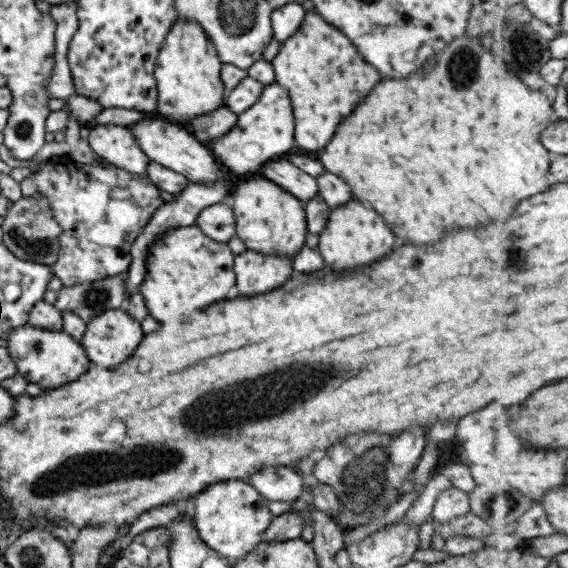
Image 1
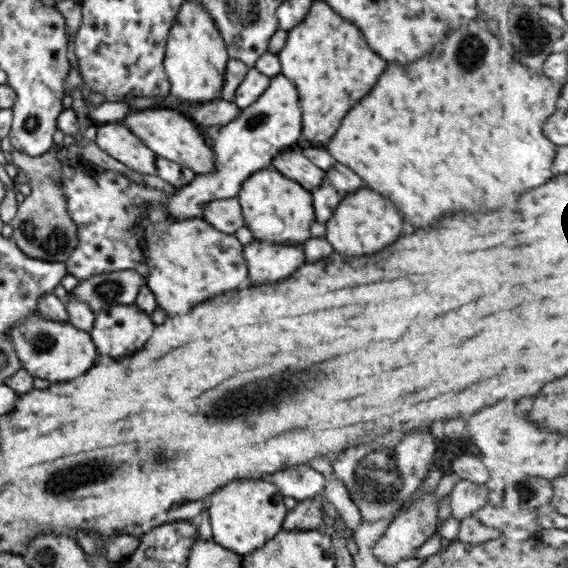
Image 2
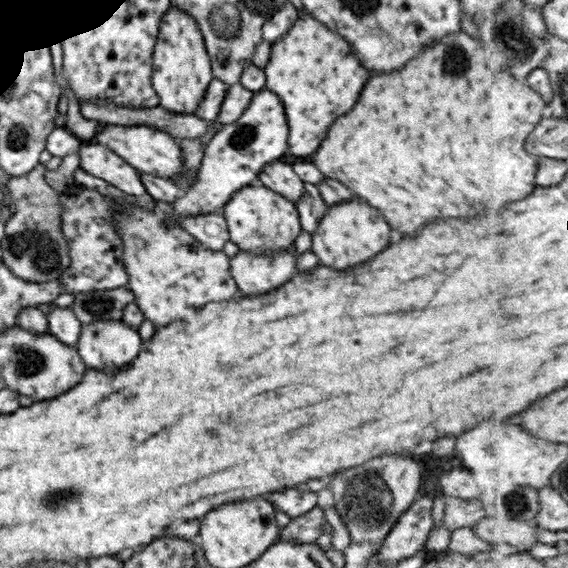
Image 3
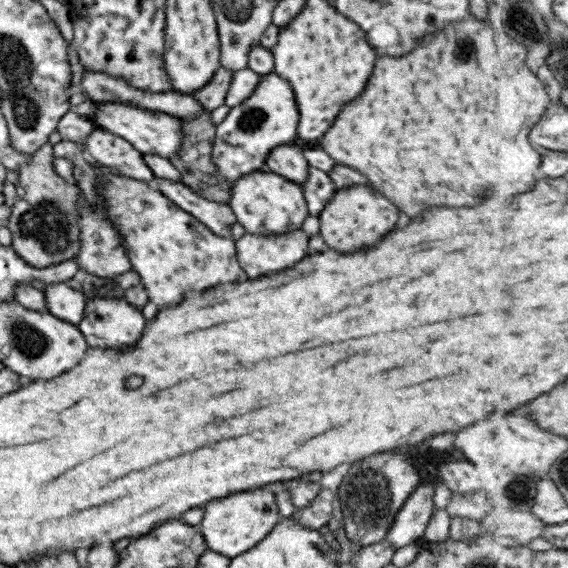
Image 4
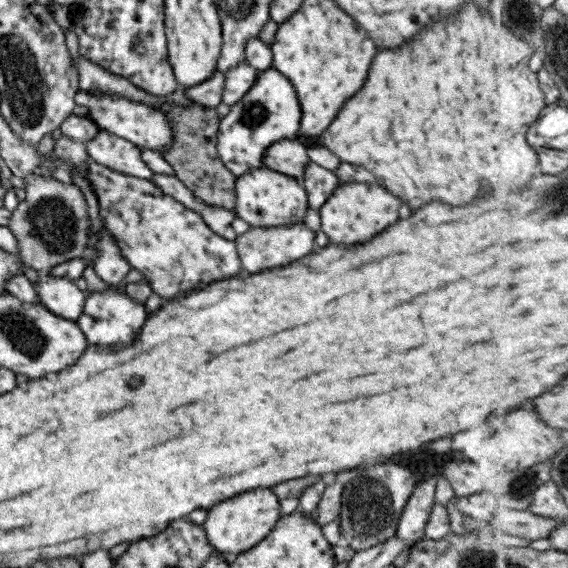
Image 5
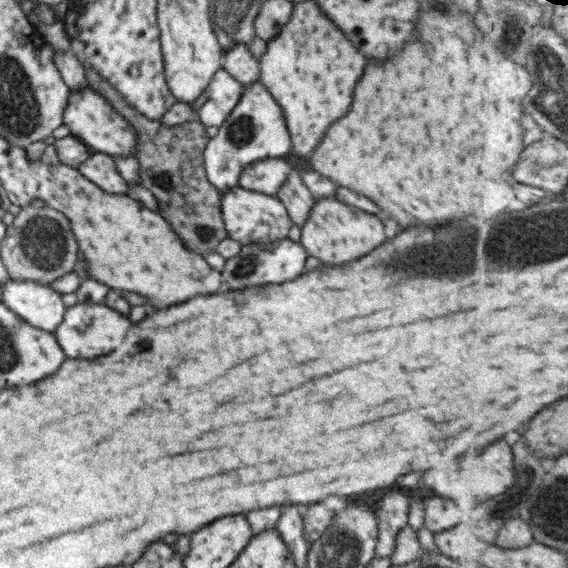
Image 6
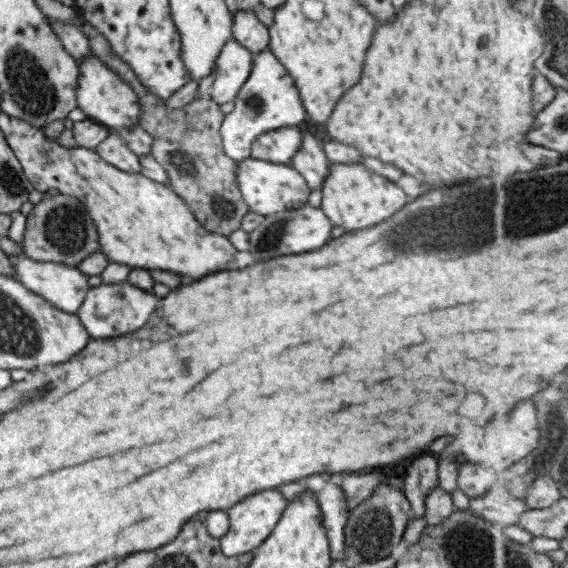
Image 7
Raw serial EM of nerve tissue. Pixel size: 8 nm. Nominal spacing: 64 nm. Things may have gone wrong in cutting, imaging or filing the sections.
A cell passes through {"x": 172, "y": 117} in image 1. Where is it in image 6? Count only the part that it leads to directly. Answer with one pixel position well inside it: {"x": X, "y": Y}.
{"x": 191, "y": 55}

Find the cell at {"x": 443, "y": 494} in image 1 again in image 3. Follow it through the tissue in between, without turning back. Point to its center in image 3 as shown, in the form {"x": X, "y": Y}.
{"x": 458, "y": 514}

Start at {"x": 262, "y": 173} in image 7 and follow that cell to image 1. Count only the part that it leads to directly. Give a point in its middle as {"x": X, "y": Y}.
{"x": 267, "y": 221}

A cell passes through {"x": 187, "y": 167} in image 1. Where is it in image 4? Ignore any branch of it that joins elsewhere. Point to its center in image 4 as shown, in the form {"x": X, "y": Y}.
{"x": 151, "y": 132}

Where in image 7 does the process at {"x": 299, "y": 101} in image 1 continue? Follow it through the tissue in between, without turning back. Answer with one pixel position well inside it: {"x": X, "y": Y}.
{"x": 320, "y": 35}

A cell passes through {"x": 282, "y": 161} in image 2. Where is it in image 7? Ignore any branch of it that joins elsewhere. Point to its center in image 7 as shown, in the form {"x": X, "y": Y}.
{"x": 277, "y": 146}

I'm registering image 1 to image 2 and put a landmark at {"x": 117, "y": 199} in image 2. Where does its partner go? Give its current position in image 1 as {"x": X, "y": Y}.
{"x": 109, "y": 202}

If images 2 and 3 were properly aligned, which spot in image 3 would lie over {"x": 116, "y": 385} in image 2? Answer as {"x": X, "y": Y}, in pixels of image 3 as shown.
{"x": 104, "y": 404}

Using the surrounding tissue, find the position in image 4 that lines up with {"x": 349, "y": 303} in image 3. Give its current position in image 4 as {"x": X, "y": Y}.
{"x": 353, "y": 292}

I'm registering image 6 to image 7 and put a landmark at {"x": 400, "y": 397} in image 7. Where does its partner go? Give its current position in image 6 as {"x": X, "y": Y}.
{"x": 373, "y": 429}

